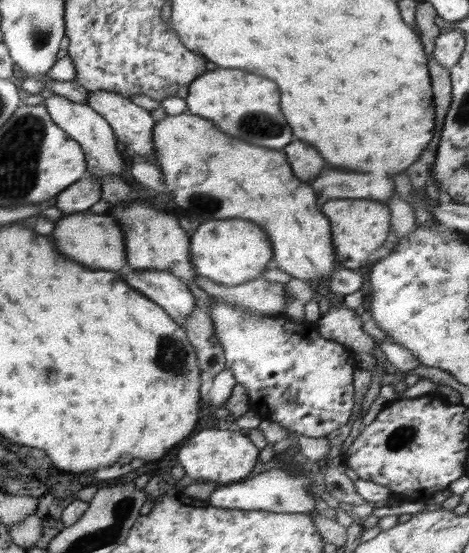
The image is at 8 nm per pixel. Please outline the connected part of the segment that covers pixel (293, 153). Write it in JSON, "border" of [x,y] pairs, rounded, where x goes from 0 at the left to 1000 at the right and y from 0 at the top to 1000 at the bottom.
{"border":[[[629,255],[629,259],[612,262],[608,277],[612,277],[616,298],[625,302],[629,320],[638,320],[644,329],[672,324],[693,298],[693,291],[680,284],[676,269],[667,269],[663,262],[655,262],[646,255]]]}

